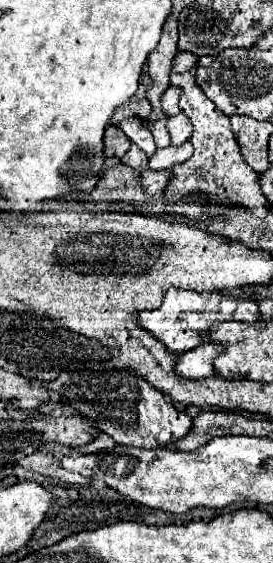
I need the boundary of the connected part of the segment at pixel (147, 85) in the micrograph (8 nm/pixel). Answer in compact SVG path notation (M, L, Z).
M144 64L142 68L142 76L140 76L140 88L134 94L134 98L130 98L126 104L122 104L122 108L118 108L112 116L112 124L120 124L128 118L140 118L140 120L148 120L152 114L152 104L148 100L148 90L152 88L152 78L148 76L148 68Z

